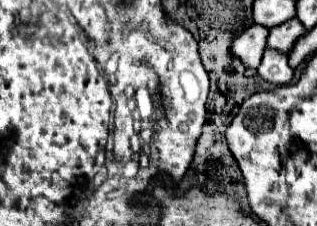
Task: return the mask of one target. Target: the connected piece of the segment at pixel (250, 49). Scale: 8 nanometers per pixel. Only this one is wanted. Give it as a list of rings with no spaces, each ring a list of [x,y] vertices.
[[[253,24],[245,32],[237,34],[231,50],[245,66],[255,68],[261,64],[261,54],[267,48],[267,36],[269,36],[269,28]]]

